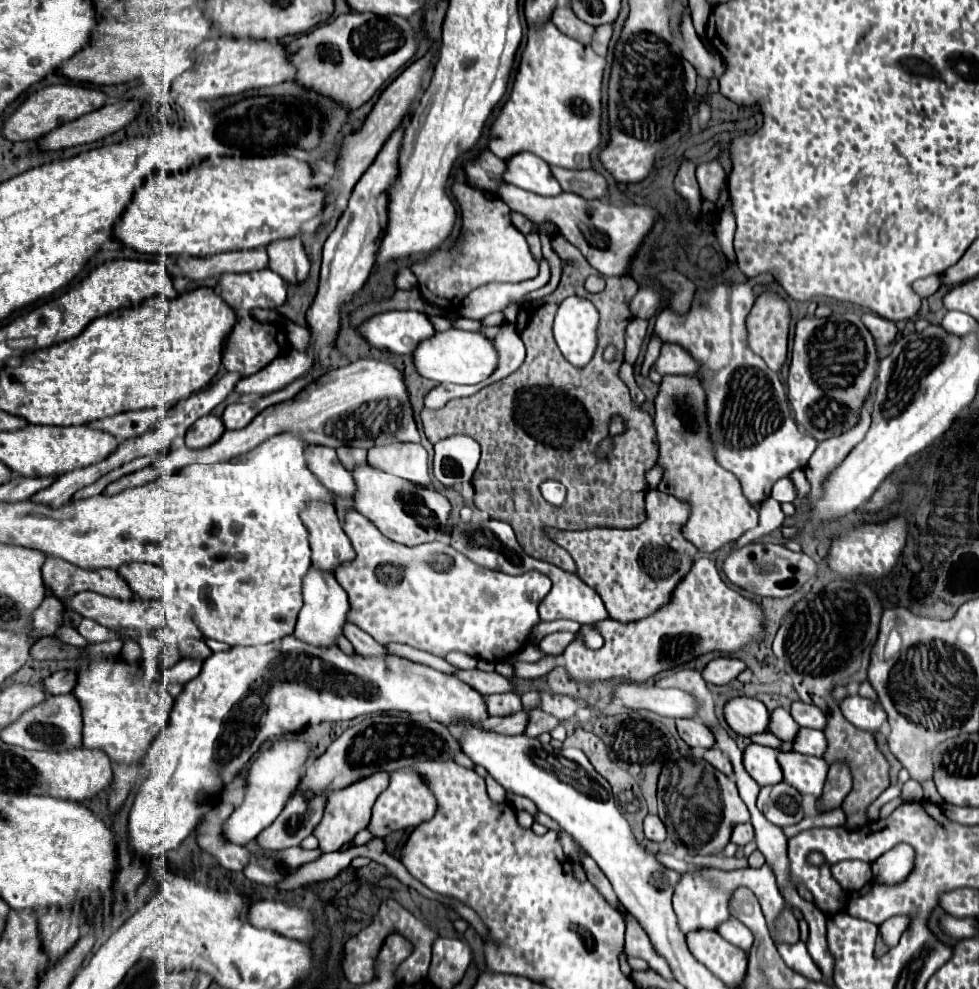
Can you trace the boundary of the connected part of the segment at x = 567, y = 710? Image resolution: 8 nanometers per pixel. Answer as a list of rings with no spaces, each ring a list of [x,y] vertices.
[[[540,692],[542,696],[542,704],[540,710],[556,716],[558,720],[566,720],[570,716],[576,714],[578,708],[586,708],[584,702],[574,700],[570,696],[562,696],[562,694],[552,694],[552,692]]]

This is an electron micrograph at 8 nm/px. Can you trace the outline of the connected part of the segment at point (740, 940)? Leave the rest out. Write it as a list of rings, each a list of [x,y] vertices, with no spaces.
[[[730,918],[728,922],[722,922],[722,926],[716,928],[718,934],[724,934],[724,938],[728,938],[732,944],[742,948],[748,952],[754,943],[752,930],[748,930],[748,926],[744,926],[740,920]]]

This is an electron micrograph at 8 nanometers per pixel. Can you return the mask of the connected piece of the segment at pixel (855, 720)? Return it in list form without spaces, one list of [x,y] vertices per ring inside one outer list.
[[[854,694],[854,696],[848,696],[846,700],[842,700],[840,708],[842,708],[842,714],[846,716],[846,720],[850,720],[860,730],[878,732],[878,730],[886,728],[888,714],[880,706],[880,702]]]

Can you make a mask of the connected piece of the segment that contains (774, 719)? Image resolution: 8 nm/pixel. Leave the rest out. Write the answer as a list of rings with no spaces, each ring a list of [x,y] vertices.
[[[776,708],[772,714],[770,714],[770,732],[776,734],[780,740],[784,742],[792,742],[798,734],[800,726],[794,722],[792,714],[784,708]]]

